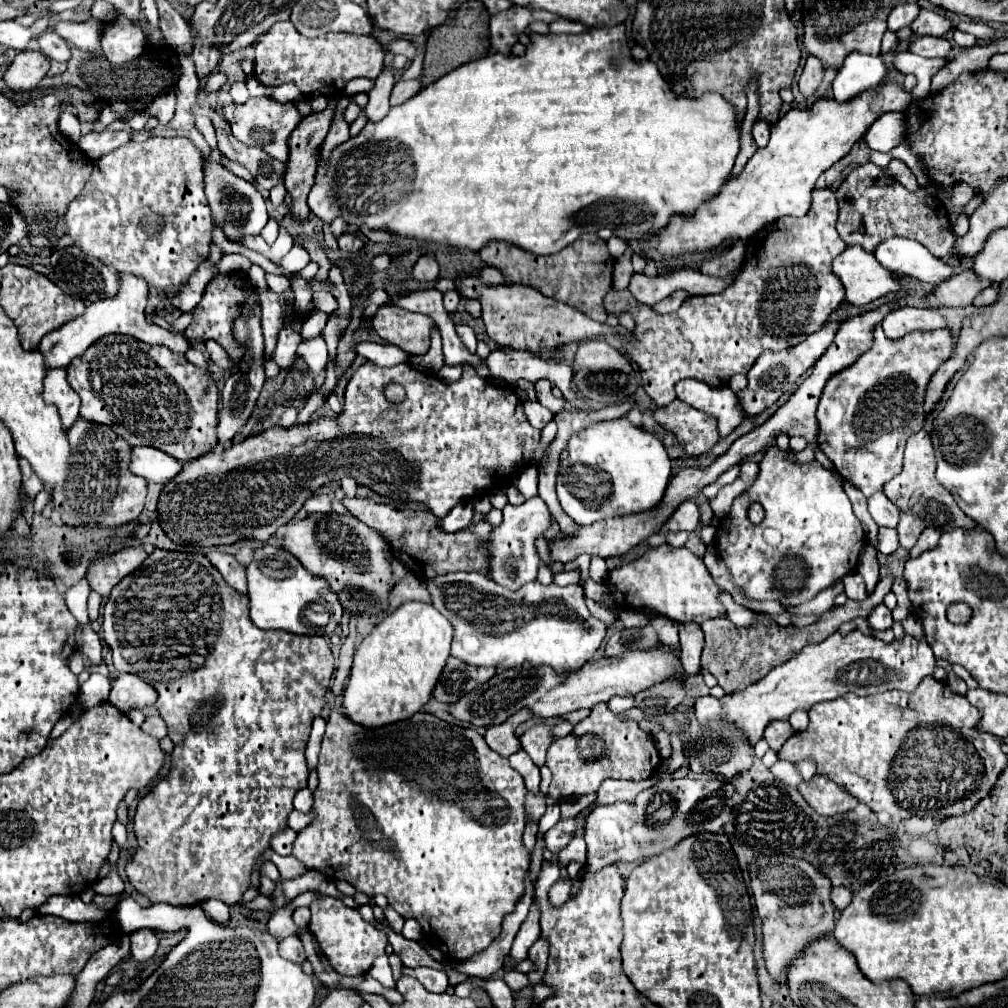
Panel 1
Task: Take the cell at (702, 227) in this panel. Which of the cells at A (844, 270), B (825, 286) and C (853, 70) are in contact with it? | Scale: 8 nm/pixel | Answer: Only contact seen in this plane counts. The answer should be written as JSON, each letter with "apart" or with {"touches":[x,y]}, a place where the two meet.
{"A":"apart","B":{"touches":[783,216]},"C":{"touches":[857,95]}}

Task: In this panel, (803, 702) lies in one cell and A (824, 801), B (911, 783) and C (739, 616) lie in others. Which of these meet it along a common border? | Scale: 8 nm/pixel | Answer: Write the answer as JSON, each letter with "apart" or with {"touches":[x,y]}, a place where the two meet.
{"A":"apart","B":{"touches":[870,694]},"C":"apart"}

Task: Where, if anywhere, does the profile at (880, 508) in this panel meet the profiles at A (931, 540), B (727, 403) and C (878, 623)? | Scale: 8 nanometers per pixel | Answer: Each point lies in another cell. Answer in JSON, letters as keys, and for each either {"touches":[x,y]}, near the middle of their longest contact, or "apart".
{"A":"apart","B":"apart","C":"apart"}

